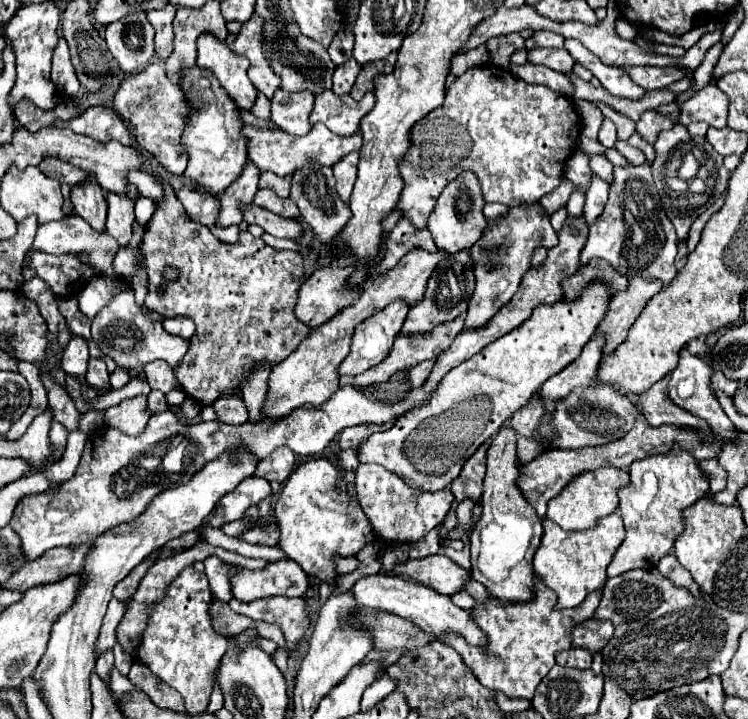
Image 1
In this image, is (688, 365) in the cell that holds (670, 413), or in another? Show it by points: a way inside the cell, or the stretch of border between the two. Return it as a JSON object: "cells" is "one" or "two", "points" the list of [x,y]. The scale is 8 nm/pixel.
{"cells":"two","points":[[670,375],[668,395],[673,404],[690,412],[693,416],[706,420],[712,435]]}

